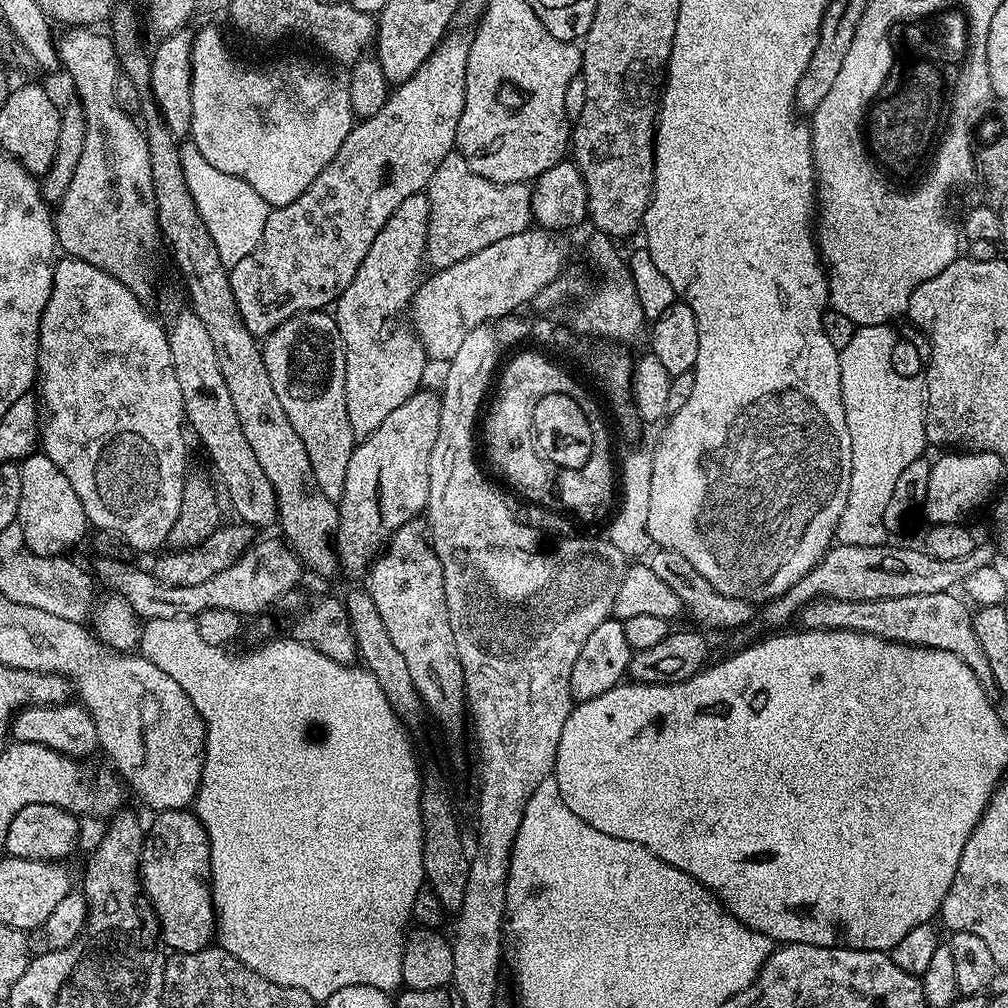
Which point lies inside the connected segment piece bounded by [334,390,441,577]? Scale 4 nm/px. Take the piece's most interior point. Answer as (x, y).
(388, 481)

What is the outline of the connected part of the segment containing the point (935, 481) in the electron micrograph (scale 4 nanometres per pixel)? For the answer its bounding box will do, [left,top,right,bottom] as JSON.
[922,450,1006,523]

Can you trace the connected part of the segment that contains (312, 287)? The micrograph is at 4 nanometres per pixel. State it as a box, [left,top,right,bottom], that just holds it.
[228,31,472,336]

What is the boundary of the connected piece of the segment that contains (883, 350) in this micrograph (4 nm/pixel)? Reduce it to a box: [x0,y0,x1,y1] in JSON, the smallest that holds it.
[835,323,925,546]

